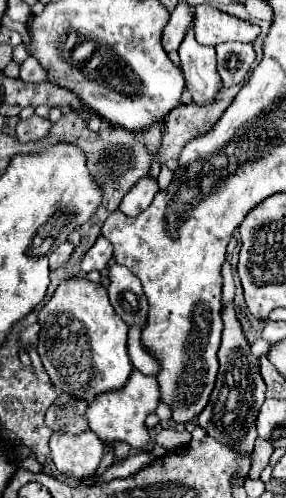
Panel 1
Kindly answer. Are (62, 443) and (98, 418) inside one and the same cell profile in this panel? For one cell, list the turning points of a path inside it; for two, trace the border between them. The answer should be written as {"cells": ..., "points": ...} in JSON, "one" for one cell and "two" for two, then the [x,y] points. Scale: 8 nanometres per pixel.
{"cells":"two","points":[[89,430],[98,434],[98,437],[101,437],[107,443],[107,453],[101,460],[95,472],[95,477]]}

